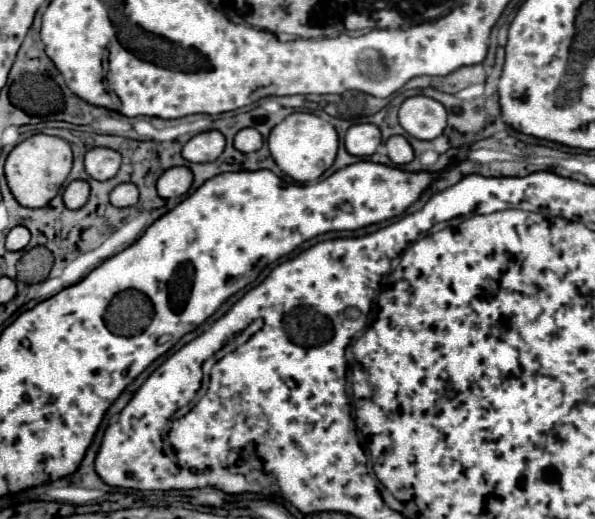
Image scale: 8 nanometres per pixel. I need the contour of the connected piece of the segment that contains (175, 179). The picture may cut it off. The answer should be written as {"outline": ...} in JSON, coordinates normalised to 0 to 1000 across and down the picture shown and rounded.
{"outline":[[[289,322],[276,329],[269,349],[262,353],[266,376],[272,383],[296,383],[306,380],[323,356],[323,329],[313,322]]]}

